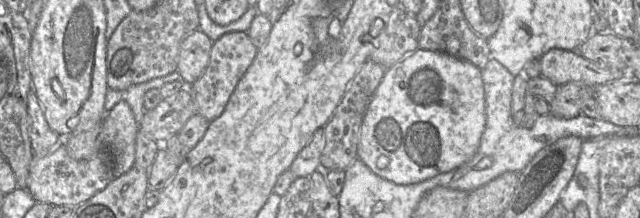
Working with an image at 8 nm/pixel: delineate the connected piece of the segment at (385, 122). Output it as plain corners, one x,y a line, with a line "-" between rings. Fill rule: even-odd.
424,50
413,53
388,68
364,115
357,157
378,176
408,185
450,172
468,162
477,152
486,125
482,70
446,53

